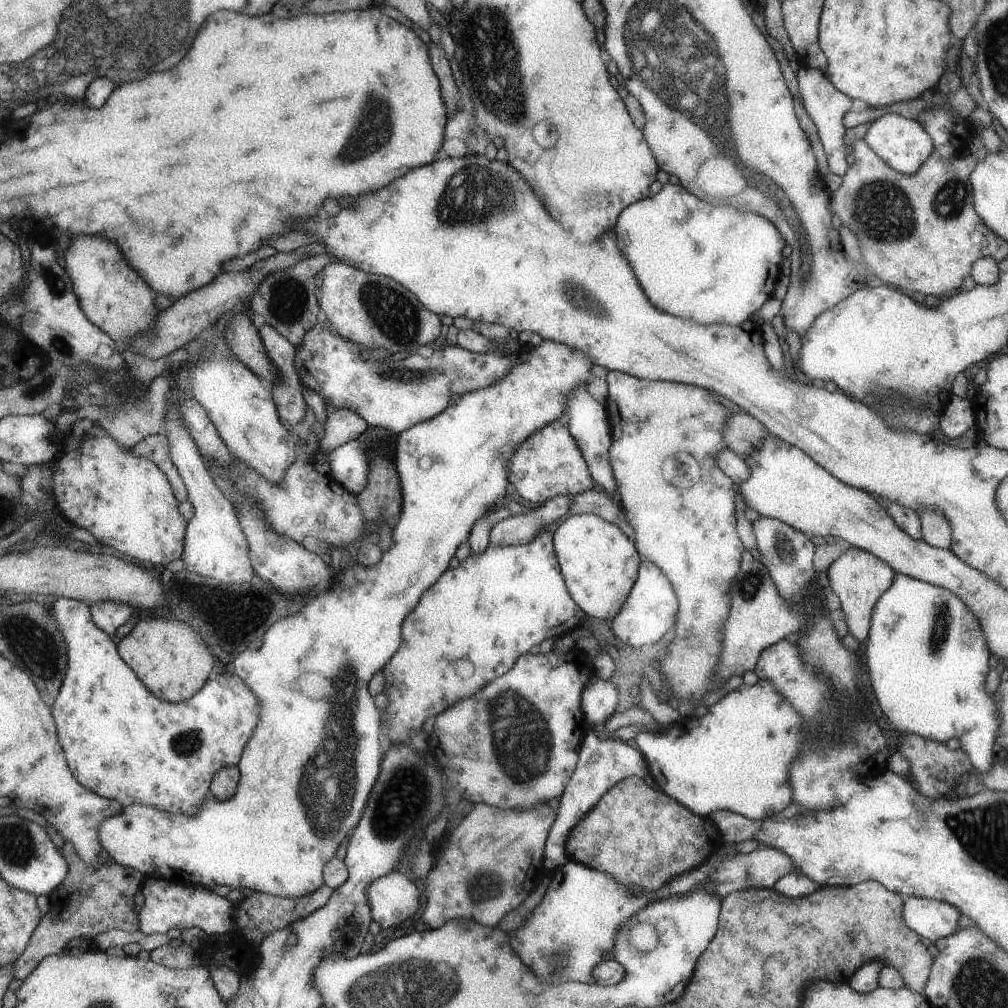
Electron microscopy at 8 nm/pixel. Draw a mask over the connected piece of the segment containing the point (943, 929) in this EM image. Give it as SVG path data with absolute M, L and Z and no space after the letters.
M909 897L903 904L904 922L931 943L955 934L960 915L955 906L941 900Z

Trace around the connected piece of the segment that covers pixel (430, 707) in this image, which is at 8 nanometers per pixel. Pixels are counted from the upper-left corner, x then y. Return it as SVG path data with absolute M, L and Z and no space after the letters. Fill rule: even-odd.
M546 527L524 545L495 546L487 543L481 556L469 553L453 568L445 569L439 580L429 586L416 608L400 625L401 648L381 670L385 676L383 694L387 698L387 706L381 711L381 728L387 743L409 744L409 734L421 729L425 718L439 714L459 698L473 696L487 682L511 669L517 658L527 653L531 646L546 638L555 640L561 634L570 634L581 618L585 618L564 585L560 563L555 560L552 538L553 527ZM461 662L471 664L471 674L457 672Z

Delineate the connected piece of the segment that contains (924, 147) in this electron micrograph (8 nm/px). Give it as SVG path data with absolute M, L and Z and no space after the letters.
M887 113L875 119L865 132L864 141L885 162L901 174L913 174L931 154L931 139L926 130L921 128L916 119L905 118L903 115Z

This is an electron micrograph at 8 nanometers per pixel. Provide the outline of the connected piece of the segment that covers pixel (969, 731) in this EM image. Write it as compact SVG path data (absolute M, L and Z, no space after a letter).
M896 574L892 585L873 605L871 624L865 642L865 664L873 690L877 710L895 726L899 736L915 734L931 742L945 743L949 738L959 742L981 774L992 769L995 742L1001 716L997 718L997 703L992 694L985 692L985 676L989 669L988 643L984 639L973 611L948 590Z

